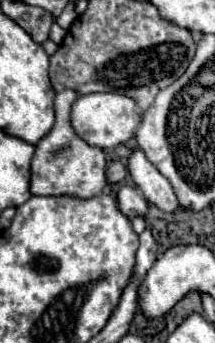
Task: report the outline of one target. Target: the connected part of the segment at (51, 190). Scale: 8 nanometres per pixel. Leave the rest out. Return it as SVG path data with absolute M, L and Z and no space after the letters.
M61 91L55 97L55 125L37 143L35 155L31 159L31 193L33 195L71 195L79 199L91 199L105 187L105 151L85 143L71 127L71 105L77 99L77 91Z

